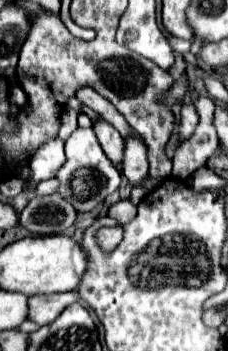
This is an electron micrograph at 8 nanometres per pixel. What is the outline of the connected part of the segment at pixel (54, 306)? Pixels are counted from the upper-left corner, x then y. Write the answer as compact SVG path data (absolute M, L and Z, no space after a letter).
M63 292L63 294L39 294L29 298L29 320L45 326L51 324L65 306L79 302L79 292Z

